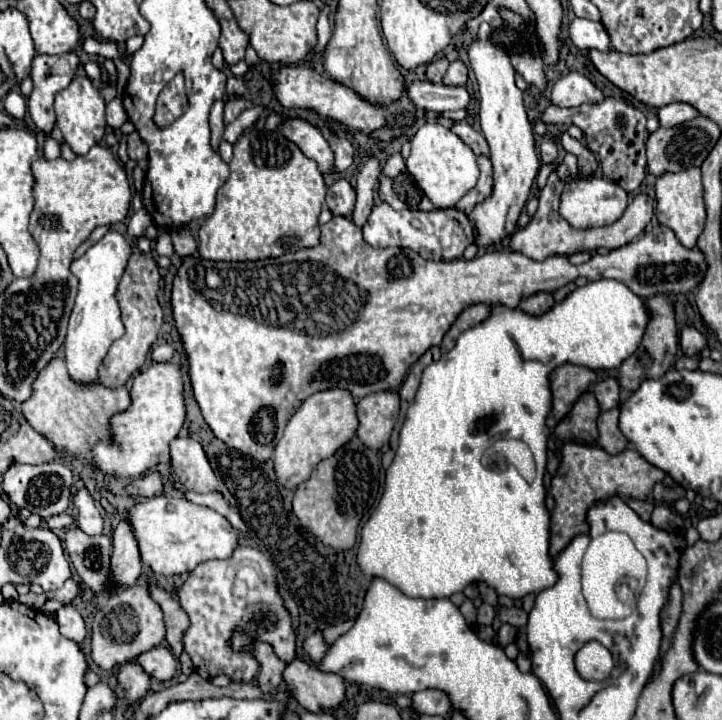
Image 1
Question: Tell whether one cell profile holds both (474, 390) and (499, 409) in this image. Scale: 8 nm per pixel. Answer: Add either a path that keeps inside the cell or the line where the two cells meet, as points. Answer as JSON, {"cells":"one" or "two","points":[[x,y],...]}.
{"cells":"one","points":[[492,391]]}

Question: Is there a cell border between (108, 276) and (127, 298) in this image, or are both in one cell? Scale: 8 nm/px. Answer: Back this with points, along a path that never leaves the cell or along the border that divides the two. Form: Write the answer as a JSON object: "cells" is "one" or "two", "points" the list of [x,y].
{"cells":"two","points":[[99,373],[99,367],[104,361],[105,355],[108,355],[112,344],[125,334],[116,292],[118,282],[132,255],[133,246]]}

